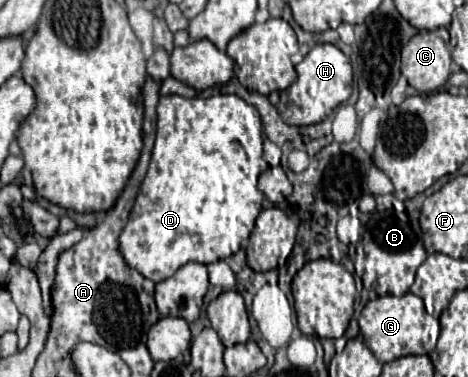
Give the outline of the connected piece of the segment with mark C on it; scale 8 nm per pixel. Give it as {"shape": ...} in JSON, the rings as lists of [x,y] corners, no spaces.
{"shape":[[[438,28],[432,32],[418,32],[402,48],[402,74],[406,76],[408,84],[412,88],[416,88],[418,92],[432,92],[432,90],[438,90],[440,86],[446,84],[446,80],[450,76],[450,64],[452,64],[448,40],[450,40],[448,30]]]}

